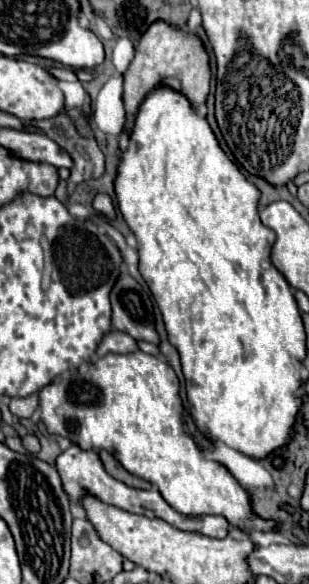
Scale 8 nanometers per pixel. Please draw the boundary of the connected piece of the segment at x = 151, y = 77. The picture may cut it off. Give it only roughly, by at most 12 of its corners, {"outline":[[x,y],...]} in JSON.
{"outline":[[147,28],[123,74],[125,134],[141,102],[167,86],[193,108],[209,94],[201,40]]}

